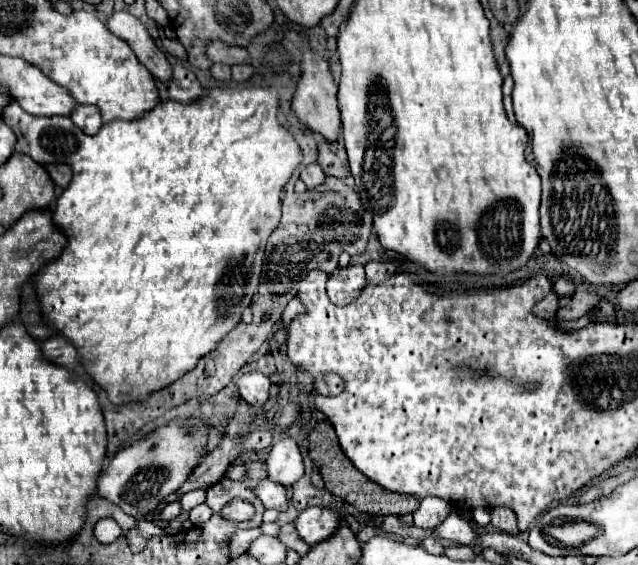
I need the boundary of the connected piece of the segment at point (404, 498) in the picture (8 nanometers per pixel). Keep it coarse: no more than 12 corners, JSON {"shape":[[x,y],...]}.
{"shape":[[328,421],[308,435],[324,487],[372,515],[414,513],[418,499],[384,489],[344,455]]}

